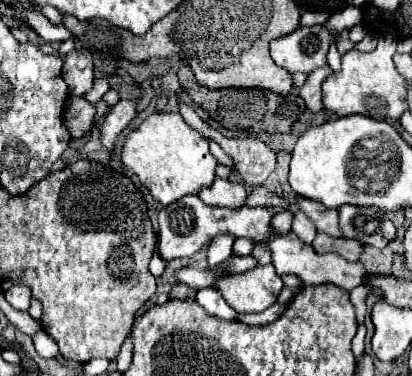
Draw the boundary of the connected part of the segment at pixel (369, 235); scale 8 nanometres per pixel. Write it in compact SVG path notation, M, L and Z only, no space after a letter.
M340 206L338 212L344 238L354 238L362 244L384 248L396 236L396 226L388 218L388 214L384 214L376 206Z

